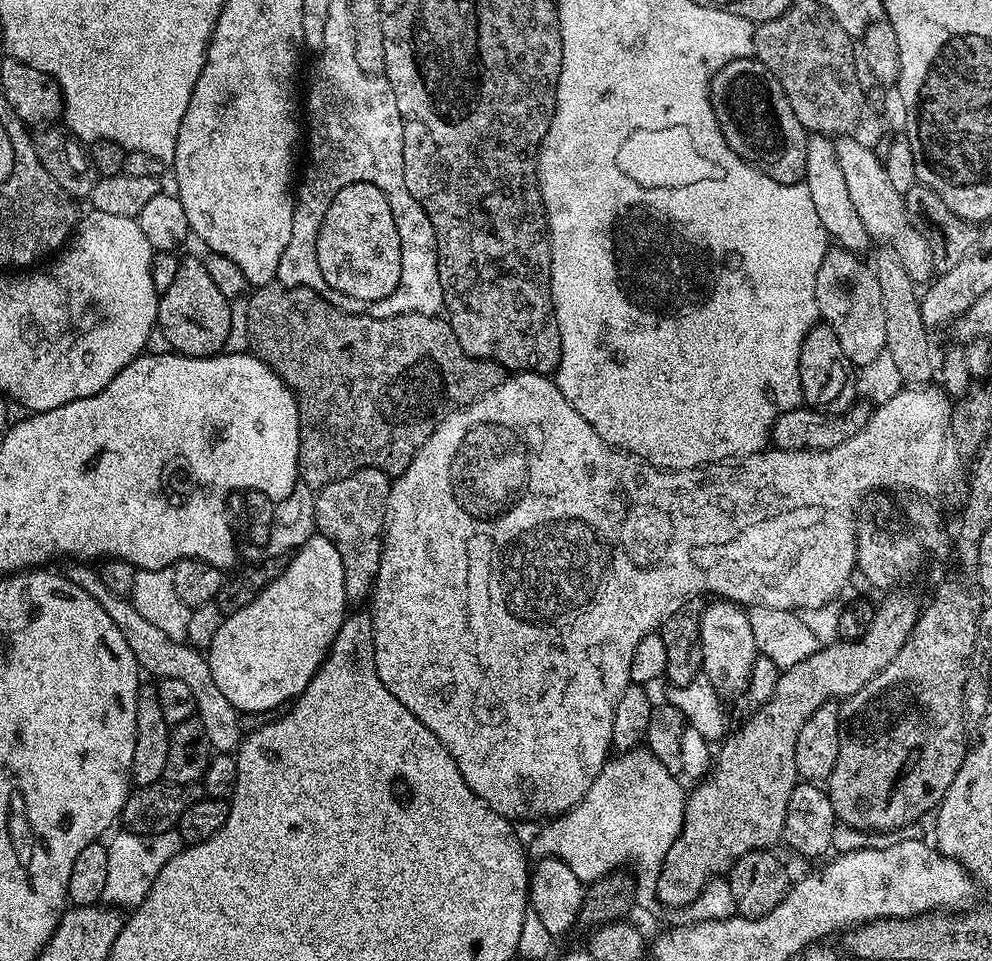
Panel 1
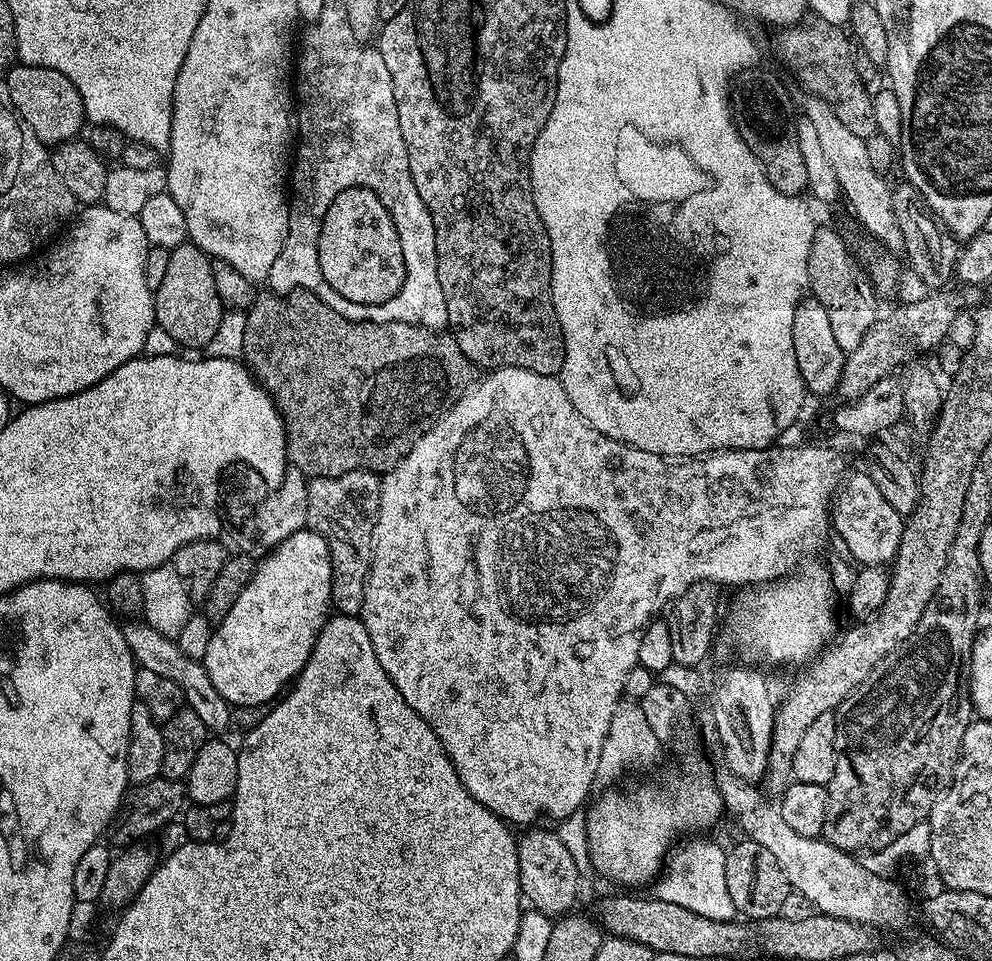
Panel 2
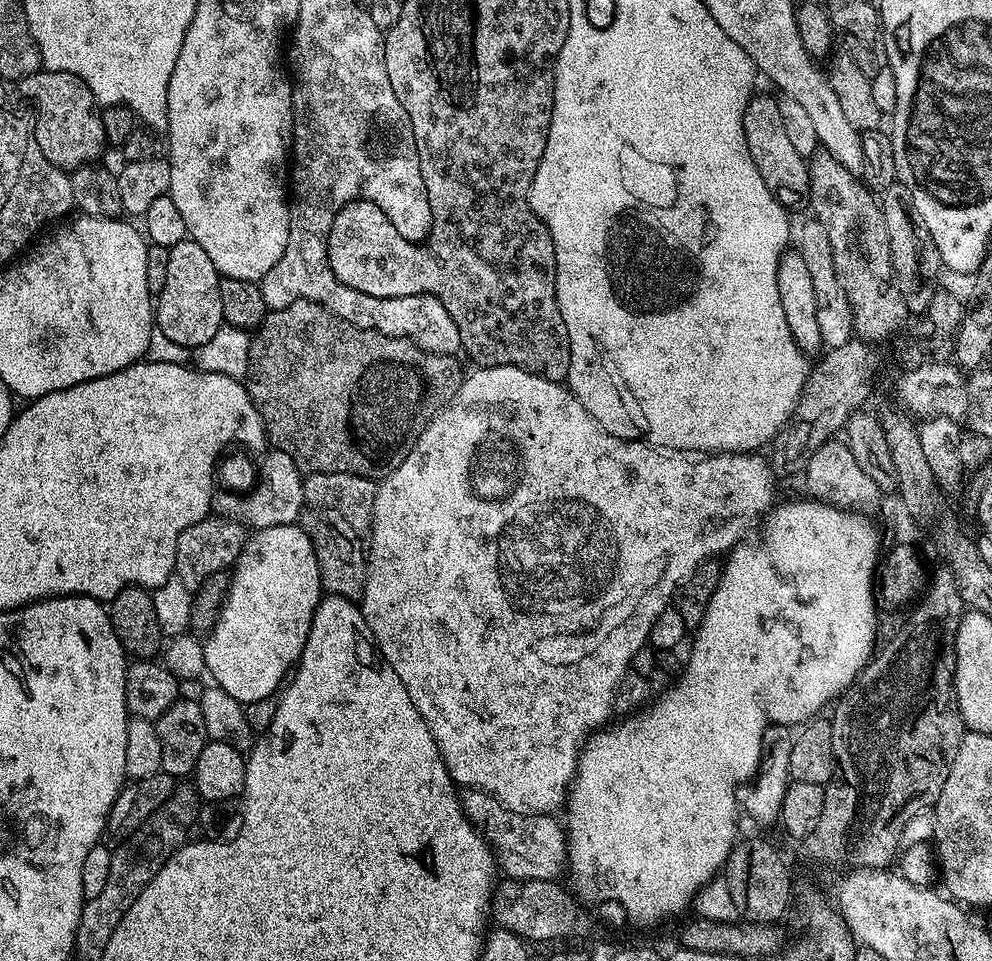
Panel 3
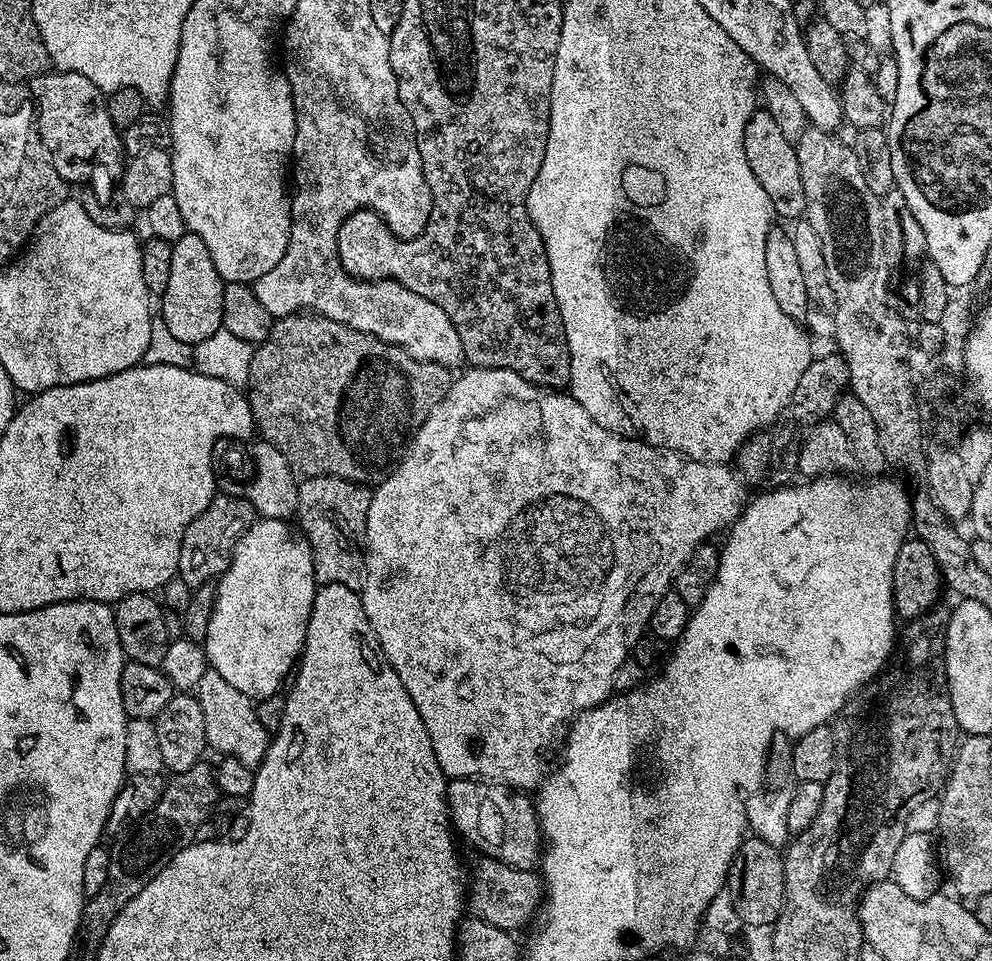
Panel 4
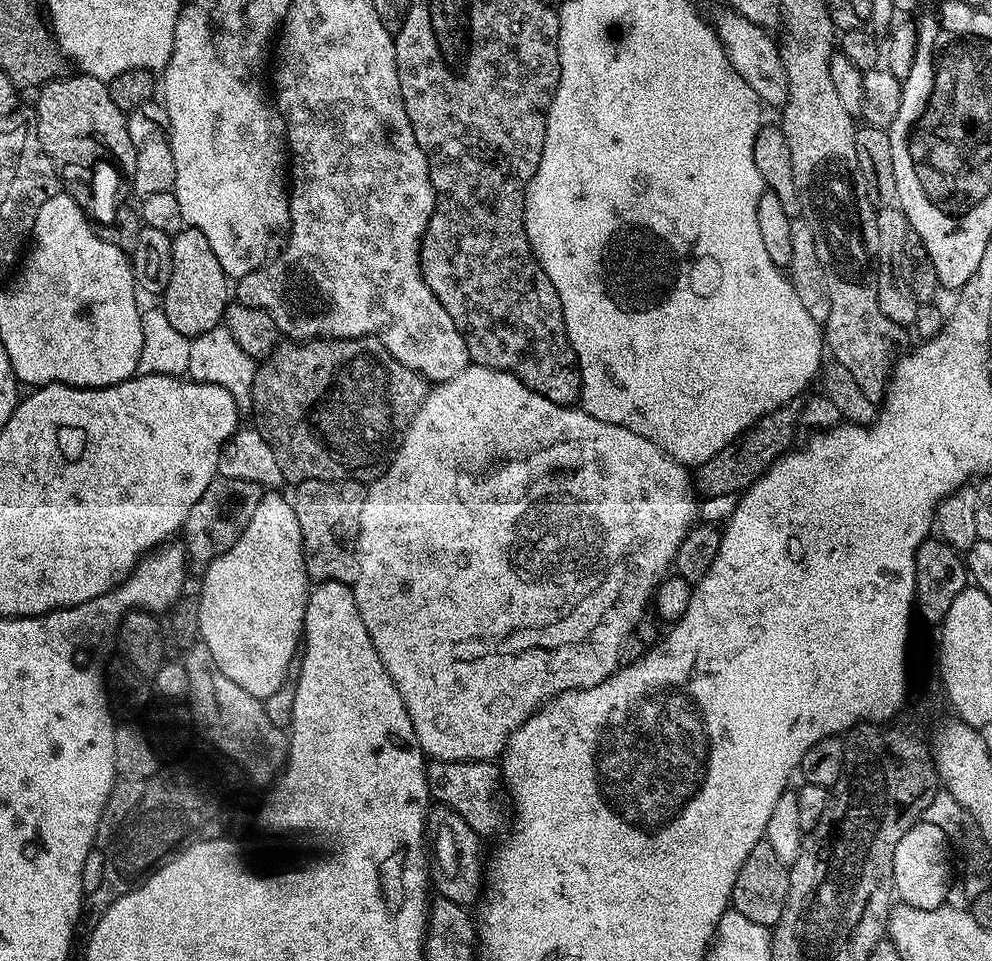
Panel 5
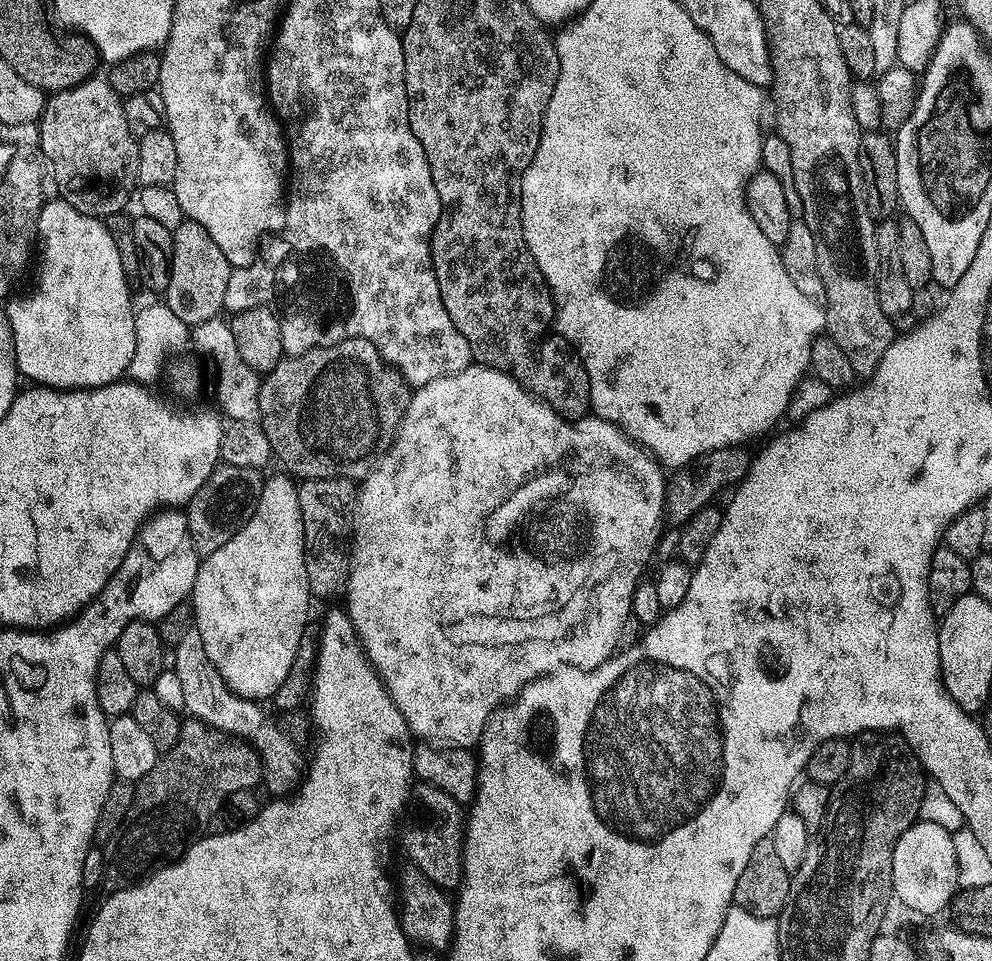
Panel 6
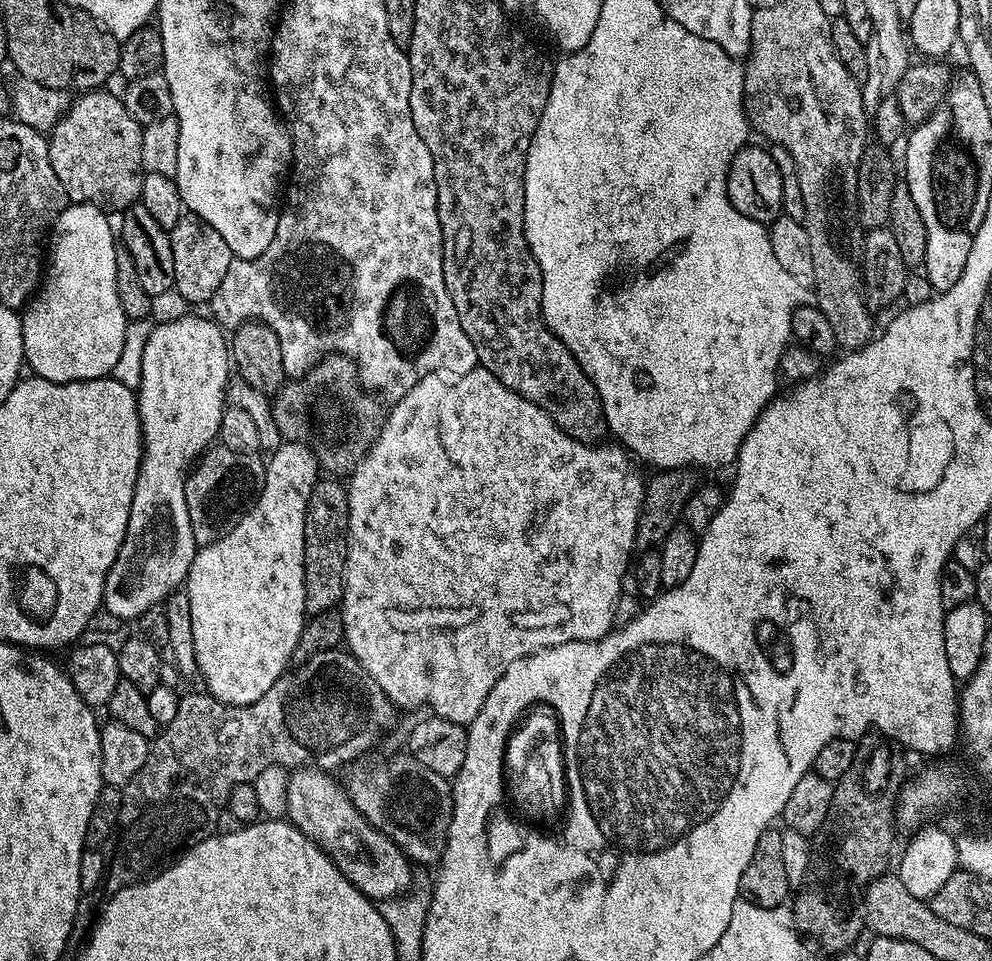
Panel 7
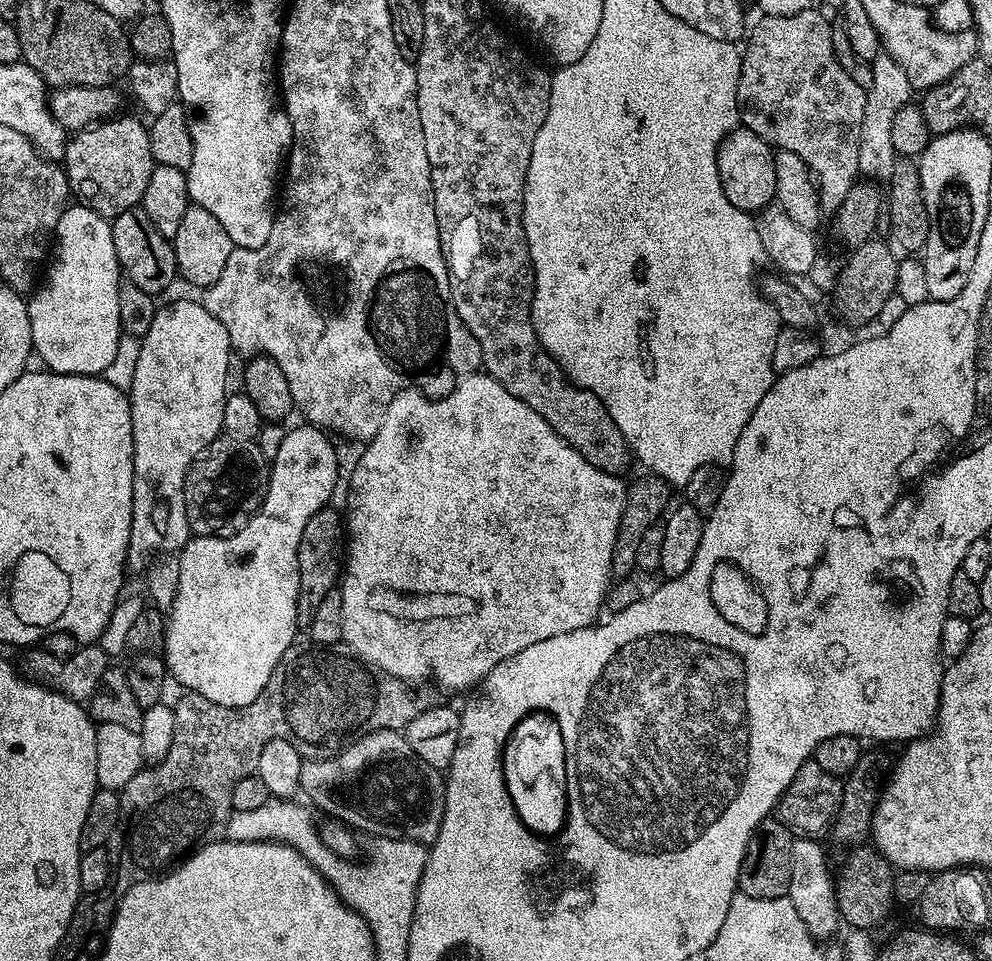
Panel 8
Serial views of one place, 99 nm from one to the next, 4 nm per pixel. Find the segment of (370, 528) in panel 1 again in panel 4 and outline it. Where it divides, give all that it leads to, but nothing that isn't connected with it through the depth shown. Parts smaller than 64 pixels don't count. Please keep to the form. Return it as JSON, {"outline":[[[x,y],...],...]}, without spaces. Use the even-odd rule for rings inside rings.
{"outline":[[[309,476],[301,479],[299,485],[295,519],[300,520],[299,531],[308,538],[317,585],[341,584],[359,589],[364,570],[360,539],[366,534],[372,492],[363,484],[337,476]]]}

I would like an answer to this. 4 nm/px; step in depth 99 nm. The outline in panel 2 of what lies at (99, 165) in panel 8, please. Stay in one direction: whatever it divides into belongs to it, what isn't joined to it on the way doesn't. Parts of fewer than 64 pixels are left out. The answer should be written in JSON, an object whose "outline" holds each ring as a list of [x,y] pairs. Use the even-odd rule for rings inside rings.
{"outline":[[[17,63],[7,69],[5,80],[2,80],[3,87],[7,88],[10,94],[10,103],[16,109],[16,115],[45,146],[59,146],[66,140],[81,135],[80,127],[85,127],[84,107],[82,98],[66,78],[66,74],[58,74],[58,70],[50,70],[42,66],[30,66],[29,64]]]}

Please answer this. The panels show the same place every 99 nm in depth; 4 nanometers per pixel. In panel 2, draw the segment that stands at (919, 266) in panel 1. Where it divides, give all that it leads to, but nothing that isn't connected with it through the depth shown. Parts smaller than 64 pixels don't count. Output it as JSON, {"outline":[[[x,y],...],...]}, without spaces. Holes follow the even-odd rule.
{"outline":[[[805,95],[803,119],[814,122],[819,135],[820,145],[826,153],[830,167],[838,178],[841,197],[852,207],[852,212],[865,230],[877,240],[877,245],[883,246],[893,254],[904,252],[904,239],[902,230],[898,230],[898,222],[894,222],[894,206],[892,205],[892,188],[887,184],[885,177],[873,169],[873,164],[866,154],[866,140],[858,138],[838,119],[838,114],[825,100],[817,96]]]}

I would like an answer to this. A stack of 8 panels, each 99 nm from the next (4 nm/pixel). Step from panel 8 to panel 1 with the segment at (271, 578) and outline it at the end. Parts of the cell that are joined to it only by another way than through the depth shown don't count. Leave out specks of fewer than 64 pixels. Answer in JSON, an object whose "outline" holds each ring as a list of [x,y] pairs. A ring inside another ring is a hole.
{"outline":[[[312,535],[291,553],[277,577],[248,605],[225,615],[218,626],[218,634],[206,650],[218,690],[226,694],[237,712],[268,714],[271,708],[279,709],[295,700],[320,669],[349,604],[342,558],[334,550],[334,542]]]}

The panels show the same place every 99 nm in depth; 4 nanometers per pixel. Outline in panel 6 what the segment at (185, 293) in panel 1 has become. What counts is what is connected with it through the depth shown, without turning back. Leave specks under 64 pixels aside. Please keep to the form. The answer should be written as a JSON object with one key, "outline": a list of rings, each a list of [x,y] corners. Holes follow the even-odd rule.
{"outline":[[[185,218],[172,229],[172,273],[163,299],[186,325],[206,322],[225,311],[226,286],[232,270],[232,264],[226,262],[226,254],[218,250],[218,242],[206,234],[206,226]]]}

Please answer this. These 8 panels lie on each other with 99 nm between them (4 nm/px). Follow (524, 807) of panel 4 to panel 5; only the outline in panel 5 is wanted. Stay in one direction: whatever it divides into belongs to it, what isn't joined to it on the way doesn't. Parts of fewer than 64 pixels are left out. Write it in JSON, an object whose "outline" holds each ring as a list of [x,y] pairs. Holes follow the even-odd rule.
{"outline":[[[432,760],[428,764],[428,791],[431,799],[455,810],[466,820],[466,826],[470,826],[470,830],[474,830],[481,838],[494,835],[504,824],[505,801],[496,797],[496,791],[499,793],[501,788],[502,778],[497,765],[487,760]]]}

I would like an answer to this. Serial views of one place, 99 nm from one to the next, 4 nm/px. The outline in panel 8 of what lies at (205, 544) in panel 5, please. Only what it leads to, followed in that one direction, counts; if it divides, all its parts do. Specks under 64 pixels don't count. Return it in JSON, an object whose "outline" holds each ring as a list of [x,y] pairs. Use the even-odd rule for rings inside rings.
{"outline":[[[227,434],[217,436],[214,442],[210,442],[210,446],[200,451],[200,455],[190,466],[184,483],[189,529],[198,536],[233,536],[238,530],[245,528],[264,501],[269,471],[269,461],[264,460],[262,450],[256,442],[239,440]]]}

